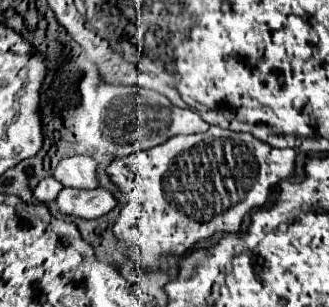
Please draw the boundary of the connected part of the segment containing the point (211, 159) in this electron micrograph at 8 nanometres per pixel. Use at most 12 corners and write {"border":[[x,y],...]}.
{"border":[[217,125],[115,159],[143,267],[237,233],[293,149]]}

